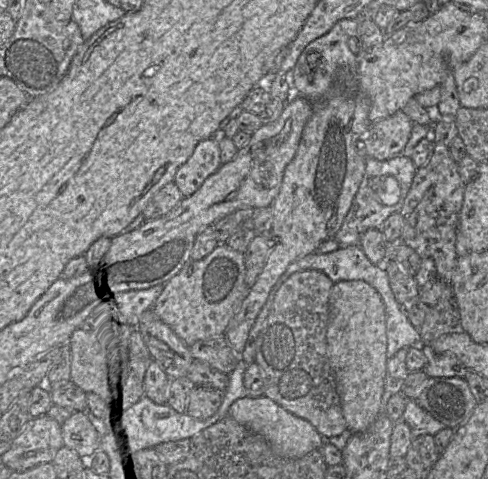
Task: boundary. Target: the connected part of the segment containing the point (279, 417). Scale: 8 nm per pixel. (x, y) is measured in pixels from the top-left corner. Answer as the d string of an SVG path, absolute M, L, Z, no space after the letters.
M265 395L237 399L230 406L228 416L265 438L272 451L279 457L298 459L314 450L321 450L322 436L310 422L293 415Z

